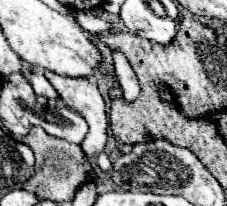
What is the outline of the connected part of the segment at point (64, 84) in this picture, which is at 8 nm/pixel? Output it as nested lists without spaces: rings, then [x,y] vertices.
[[[45,72],[45,78],[53,84],[53,88],[57,90],[59,98],[65,104],[87,120],[89,134],[85,136],[81,146],[85,156],[95,160],[99,152],[103,152],[105,148],[107,128],[109,128],[107,108],[99,88],[87,78],[65,78],[65,76],[57,76],[55,72]]]

